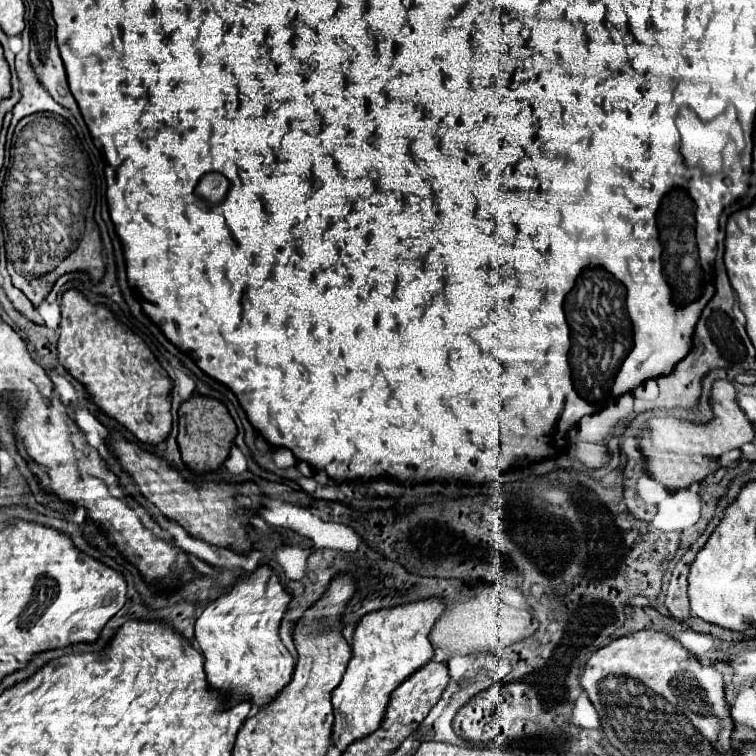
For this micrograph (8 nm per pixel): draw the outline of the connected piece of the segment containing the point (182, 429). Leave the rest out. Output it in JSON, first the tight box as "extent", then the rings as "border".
{"extent":[177,395,237,473],"border":[[[191,395],[187,401],[181,403],[179,407],[179,435],[177,443],[183,455],[183,461],[197,473],[201,471],[213,471],[217,469],[229,455],[231,441],[235,439],[237,427],[227,411],[227,407],[205,395]]]}

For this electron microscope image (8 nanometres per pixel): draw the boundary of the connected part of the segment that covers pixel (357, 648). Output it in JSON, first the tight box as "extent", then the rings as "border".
{"extent":[331,597,447,751],"border":[[[427,597],[397,607],[371,611],[359,619],[351,641],[353,657],[331,699],[335,713],[331,739],[339,747],[339,751],[343,751],[355,739],[373,733],[381,725],[391,691],[401,685],[415,669],[433,659],[429,633],[443,609],[447,607],[441,597]]]}

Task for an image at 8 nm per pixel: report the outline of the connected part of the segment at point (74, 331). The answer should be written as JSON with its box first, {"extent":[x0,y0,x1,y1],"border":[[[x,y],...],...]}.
{"extent":[57,289,173,445],"border":[[[79,289],[65,291],[57,349],[59,363],[87,387],[99,409],[123,423],[139,441],[157,445],[169,435],[173,381],[147,343],[121,325],[109,307],[89,303]]]}

